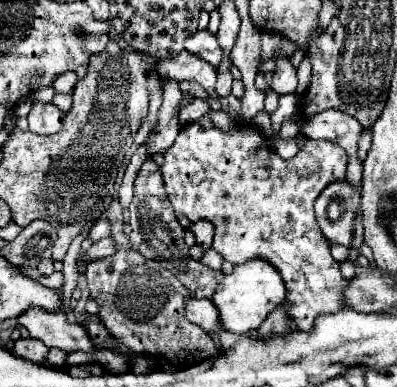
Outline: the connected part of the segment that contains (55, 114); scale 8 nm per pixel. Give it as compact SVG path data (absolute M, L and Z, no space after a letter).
M34 102L32 110L28 114L30 122L30 132L34 134L56 134L62 128L64 122L64 112L58 110L52 102Z

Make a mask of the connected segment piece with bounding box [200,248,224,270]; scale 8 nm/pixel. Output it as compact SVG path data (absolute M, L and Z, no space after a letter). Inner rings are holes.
M212 248L210 250L206 250L206 254L200 258L200 262L204 262L208 268L216 268L216 270L220 270L220 266L222 266L222 256L218 254L218 252L214 252Z

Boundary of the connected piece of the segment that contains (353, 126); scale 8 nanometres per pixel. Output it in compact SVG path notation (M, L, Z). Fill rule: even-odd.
M324 110L312 118L297 118L300 132L310 140L330 140L342 146L348 154L348 184L360 186L362 182L362 160L358 160L358 140L362 136L362 126L352 116L340 110Z

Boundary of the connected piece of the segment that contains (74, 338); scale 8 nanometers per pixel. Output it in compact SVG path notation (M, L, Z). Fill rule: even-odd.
M28 308L18 322L30 332L30 338L40 338L48 348L60 348L64 352L92 350L86 330L80 324L70 324L62 308L54 312L46 312L44 308Z

